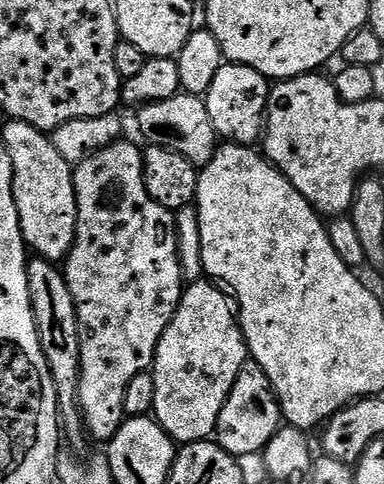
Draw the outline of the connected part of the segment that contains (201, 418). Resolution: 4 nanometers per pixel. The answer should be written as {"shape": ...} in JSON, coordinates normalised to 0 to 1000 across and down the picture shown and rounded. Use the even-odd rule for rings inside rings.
{"shape":[[[555,581],[490,587],[474,599],[451,661],[435,671],[419,702],[409,707],[393,760],[404,787],[404,829],[393,857],[451,905],[453,917],[518,915],[542,909],[563,893],[581,829],[591,829],[602,795],[612,795],[612,779],[622,779],[622,762],[648,740],[648,717],[638,711],[638,690],[628,686],[622,651],[599,612]]]}

